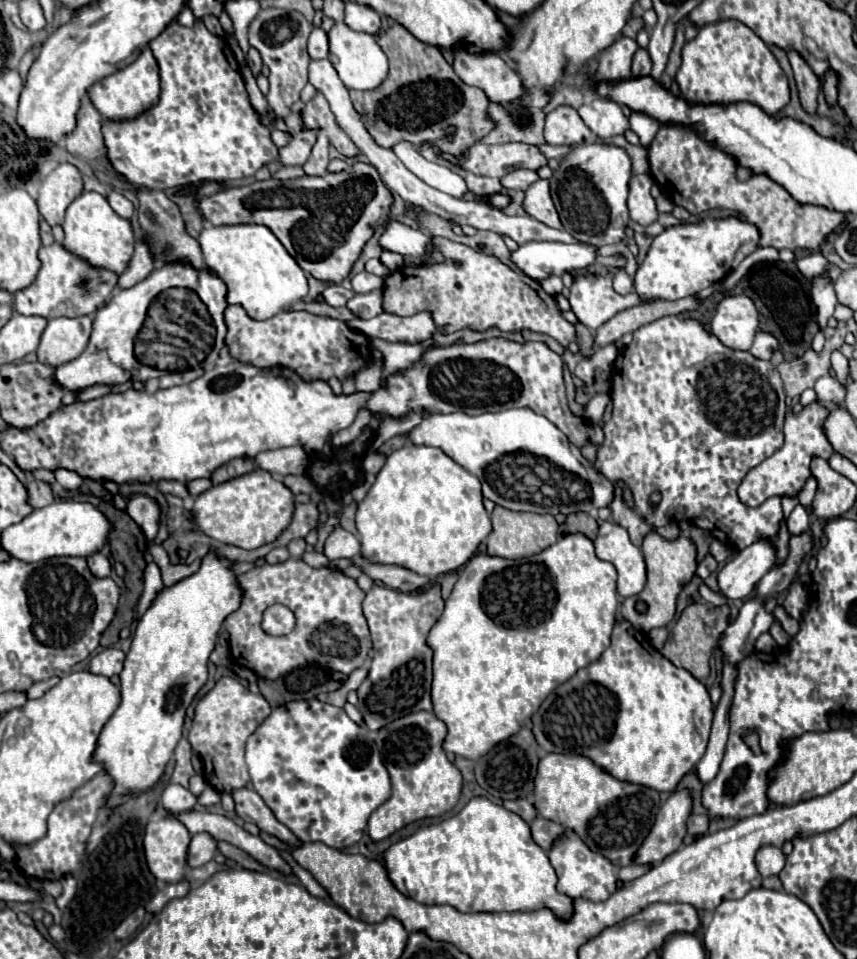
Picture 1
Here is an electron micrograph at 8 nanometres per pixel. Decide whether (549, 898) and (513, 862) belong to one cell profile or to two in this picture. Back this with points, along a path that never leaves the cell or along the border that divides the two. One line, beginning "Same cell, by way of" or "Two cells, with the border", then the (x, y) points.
Same cell, by way of (534, 882)

